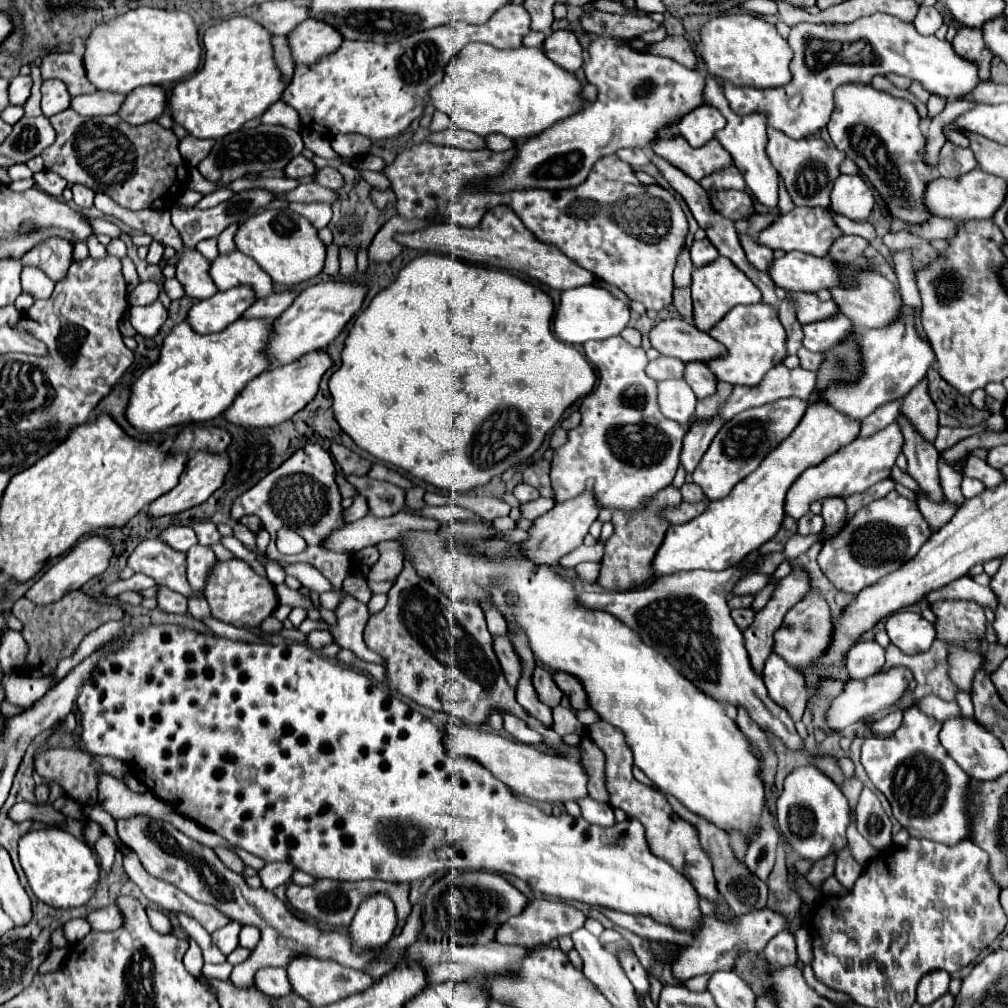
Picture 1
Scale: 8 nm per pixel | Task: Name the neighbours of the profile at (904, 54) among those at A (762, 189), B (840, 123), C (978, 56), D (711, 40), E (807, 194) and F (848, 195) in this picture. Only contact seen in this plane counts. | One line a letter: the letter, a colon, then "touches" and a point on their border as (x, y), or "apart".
A: touches (739, 113)
B: touches (834, 92)
C: touches (966, 59)
D: touches (766, 87)
E: touches (787, 135)
F: apart

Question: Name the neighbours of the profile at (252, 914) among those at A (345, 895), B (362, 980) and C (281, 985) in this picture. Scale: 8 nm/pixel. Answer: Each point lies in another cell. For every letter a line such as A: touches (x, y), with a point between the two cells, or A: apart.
A: touches (302, 915)
B: touches (326, 958)
C: touches (265, 967)

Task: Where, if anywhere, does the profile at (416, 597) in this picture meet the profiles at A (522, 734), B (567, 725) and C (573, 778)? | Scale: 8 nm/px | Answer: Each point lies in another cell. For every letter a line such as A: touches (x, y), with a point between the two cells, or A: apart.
A: touches (526, 725)
B: touches (556, 732)
C: touches (467, 724)

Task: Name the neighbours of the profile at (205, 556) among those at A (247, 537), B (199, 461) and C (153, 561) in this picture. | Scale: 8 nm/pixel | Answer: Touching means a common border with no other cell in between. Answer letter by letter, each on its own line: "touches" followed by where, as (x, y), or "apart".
A: apart
B: apart
C: touches (186, 576)

